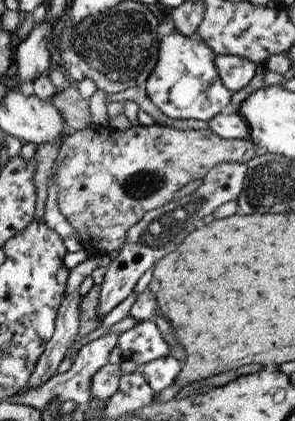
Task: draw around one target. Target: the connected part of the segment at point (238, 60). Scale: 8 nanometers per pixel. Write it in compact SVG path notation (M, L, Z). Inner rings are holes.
M216 55L215 67L222 84L232 92L245 87L260 68L251 59L239 55Z

